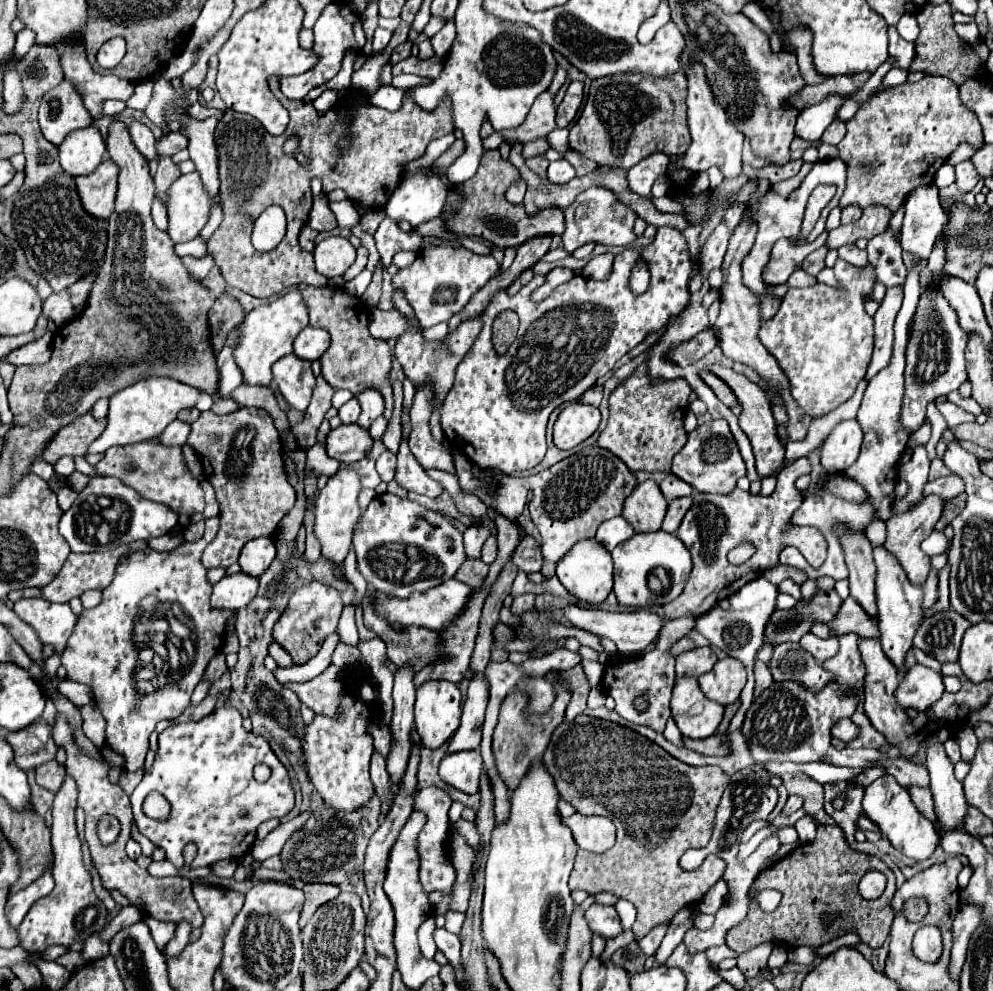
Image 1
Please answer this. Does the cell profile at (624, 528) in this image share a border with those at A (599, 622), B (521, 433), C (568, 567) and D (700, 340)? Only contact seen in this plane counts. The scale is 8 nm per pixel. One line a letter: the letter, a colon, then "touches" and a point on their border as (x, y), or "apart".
A: apart
B: apart
C: touches (602, 545)
D: apart

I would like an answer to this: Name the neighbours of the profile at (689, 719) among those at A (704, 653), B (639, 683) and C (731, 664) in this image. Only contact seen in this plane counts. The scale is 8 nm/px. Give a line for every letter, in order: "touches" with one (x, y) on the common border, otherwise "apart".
A: touches (687, 677)
B: touches (671, 698)
C: touches (706, 696)

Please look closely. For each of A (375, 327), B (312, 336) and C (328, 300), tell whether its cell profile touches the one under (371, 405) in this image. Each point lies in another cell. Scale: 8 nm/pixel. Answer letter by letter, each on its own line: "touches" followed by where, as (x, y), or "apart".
A: apart
B: apart
C: touches (378, 390)

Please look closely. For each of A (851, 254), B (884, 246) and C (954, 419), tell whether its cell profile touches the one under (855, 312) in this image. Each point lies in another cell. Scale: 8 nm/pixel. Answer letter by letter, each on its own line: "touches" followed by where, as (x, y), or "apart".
A: touches (852, 264)
B: touches (874, 270)
C: apart

